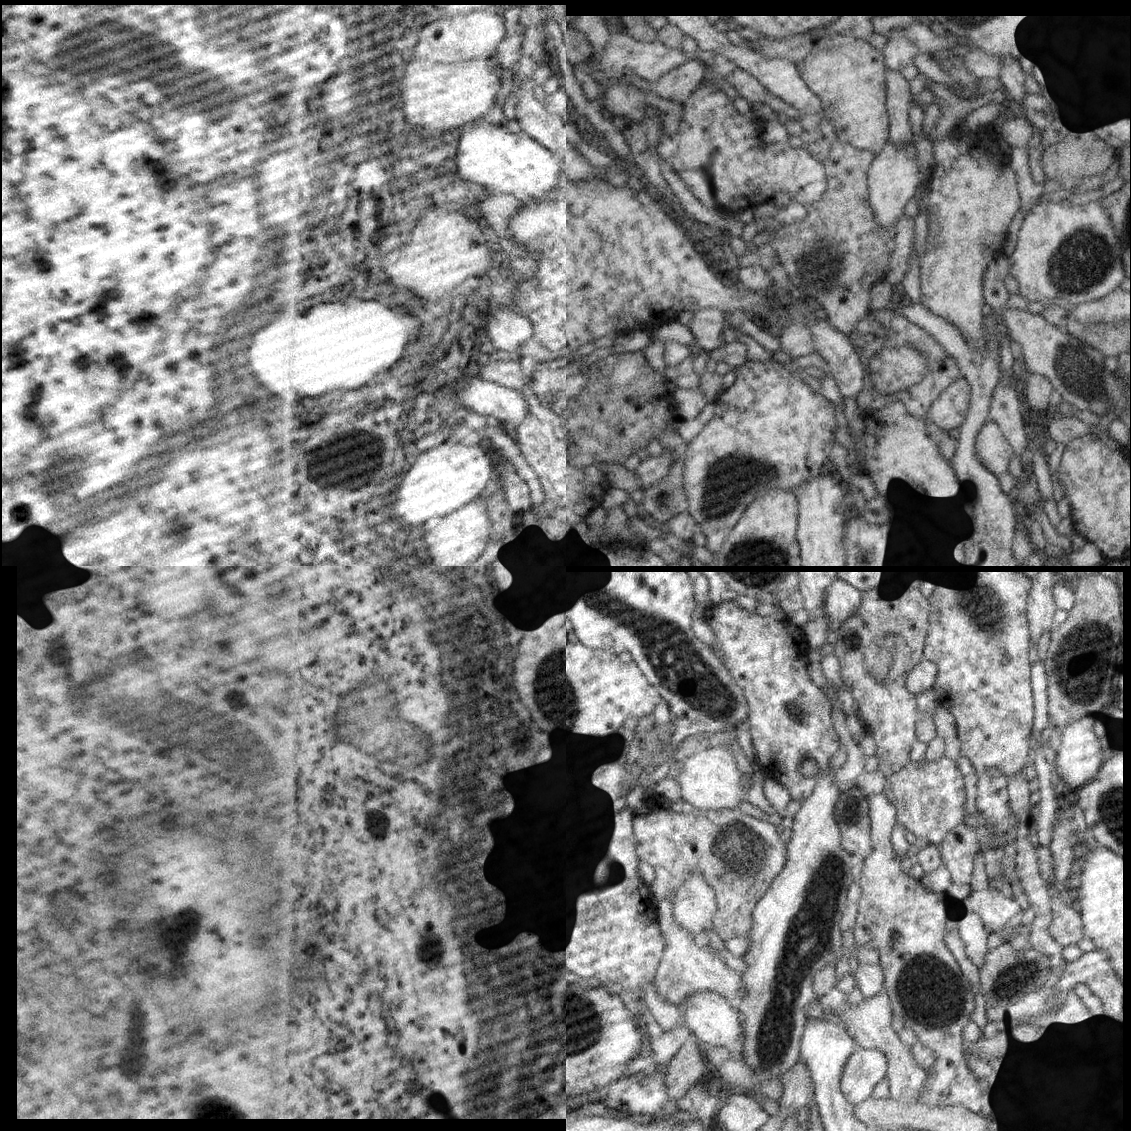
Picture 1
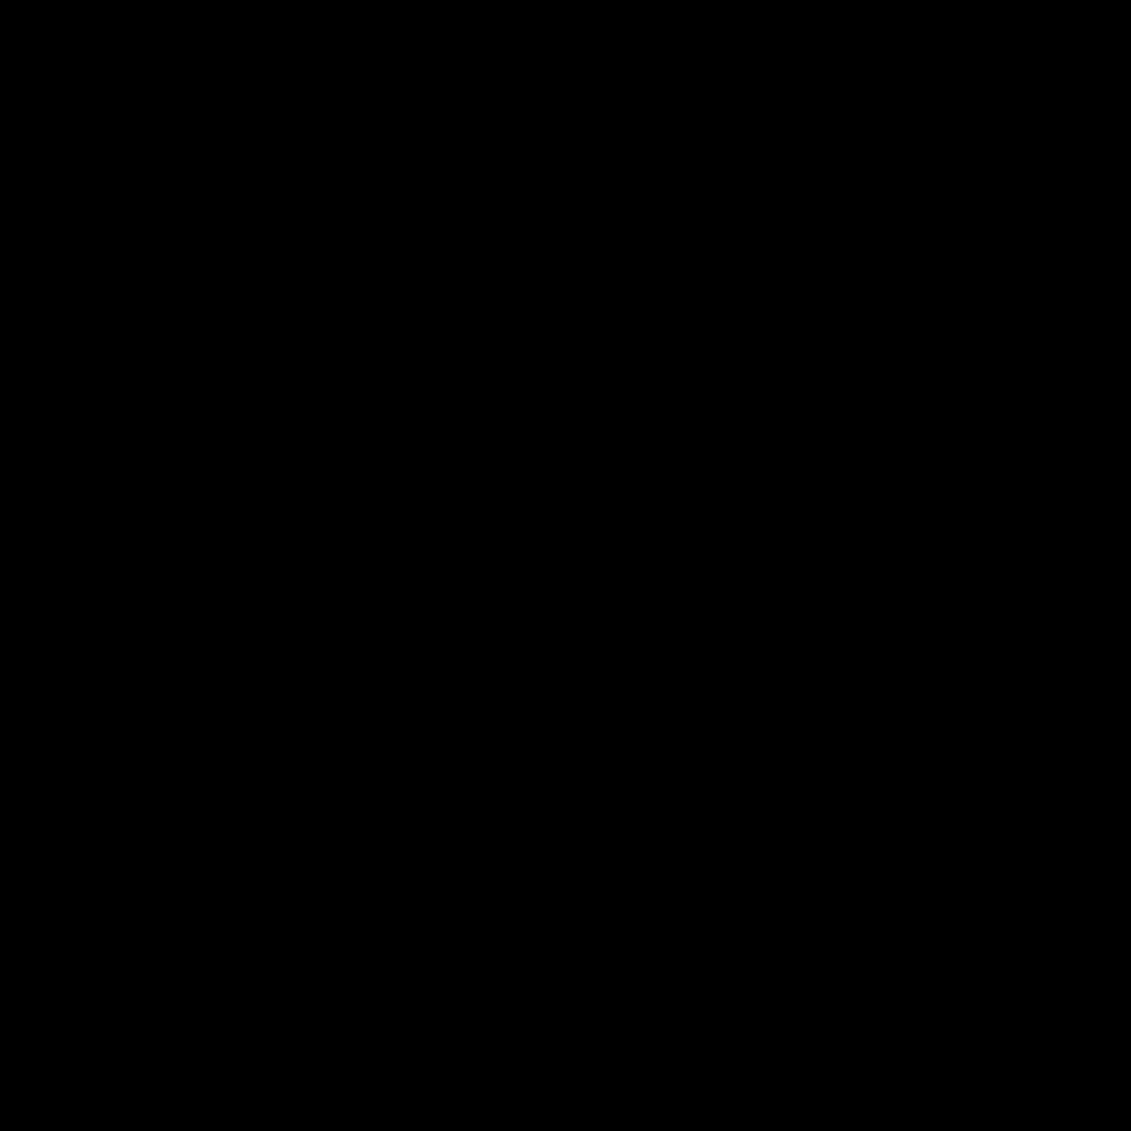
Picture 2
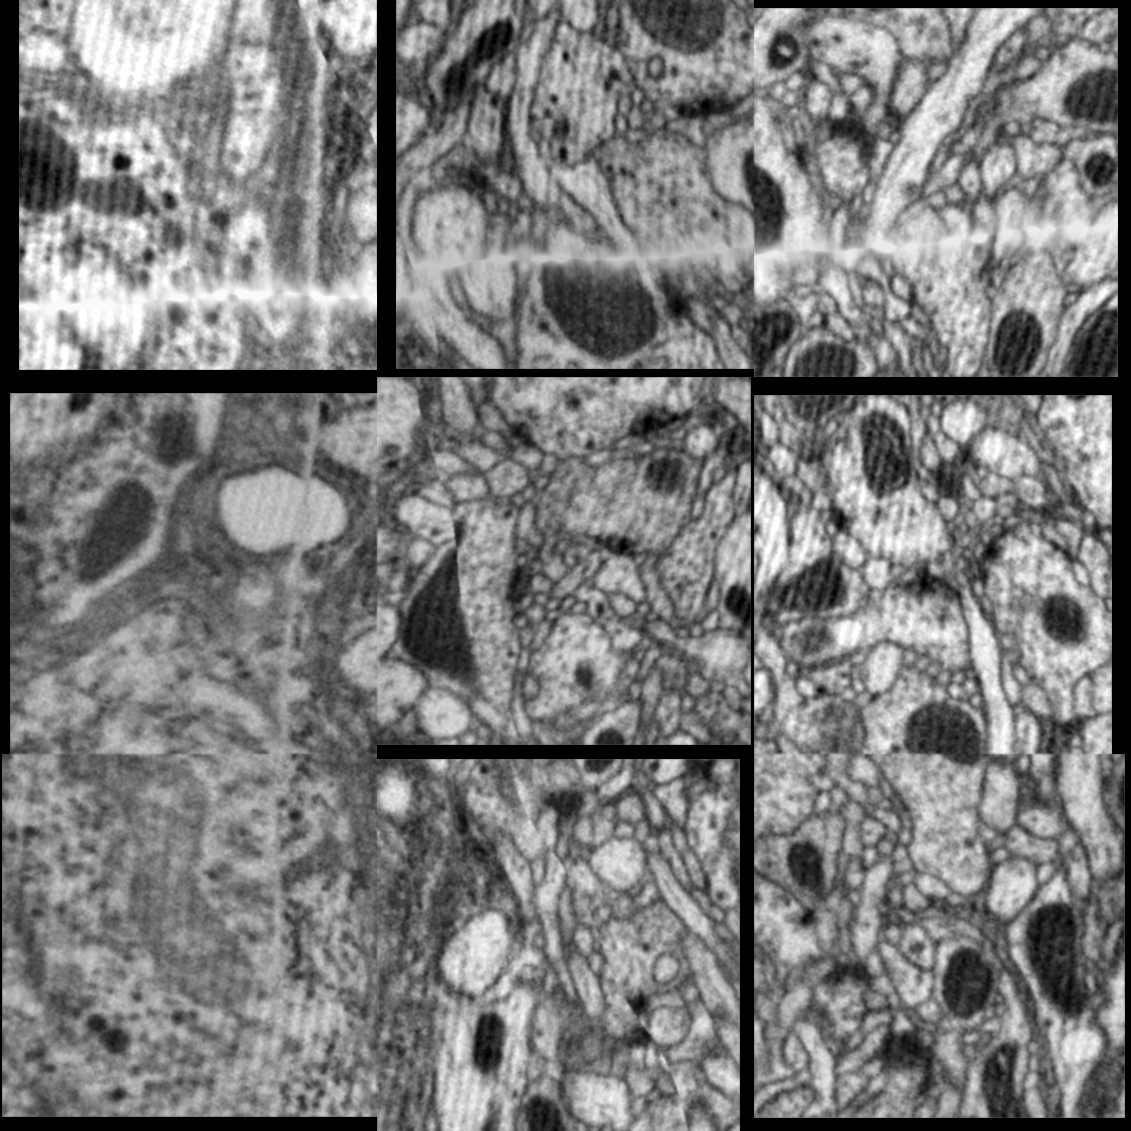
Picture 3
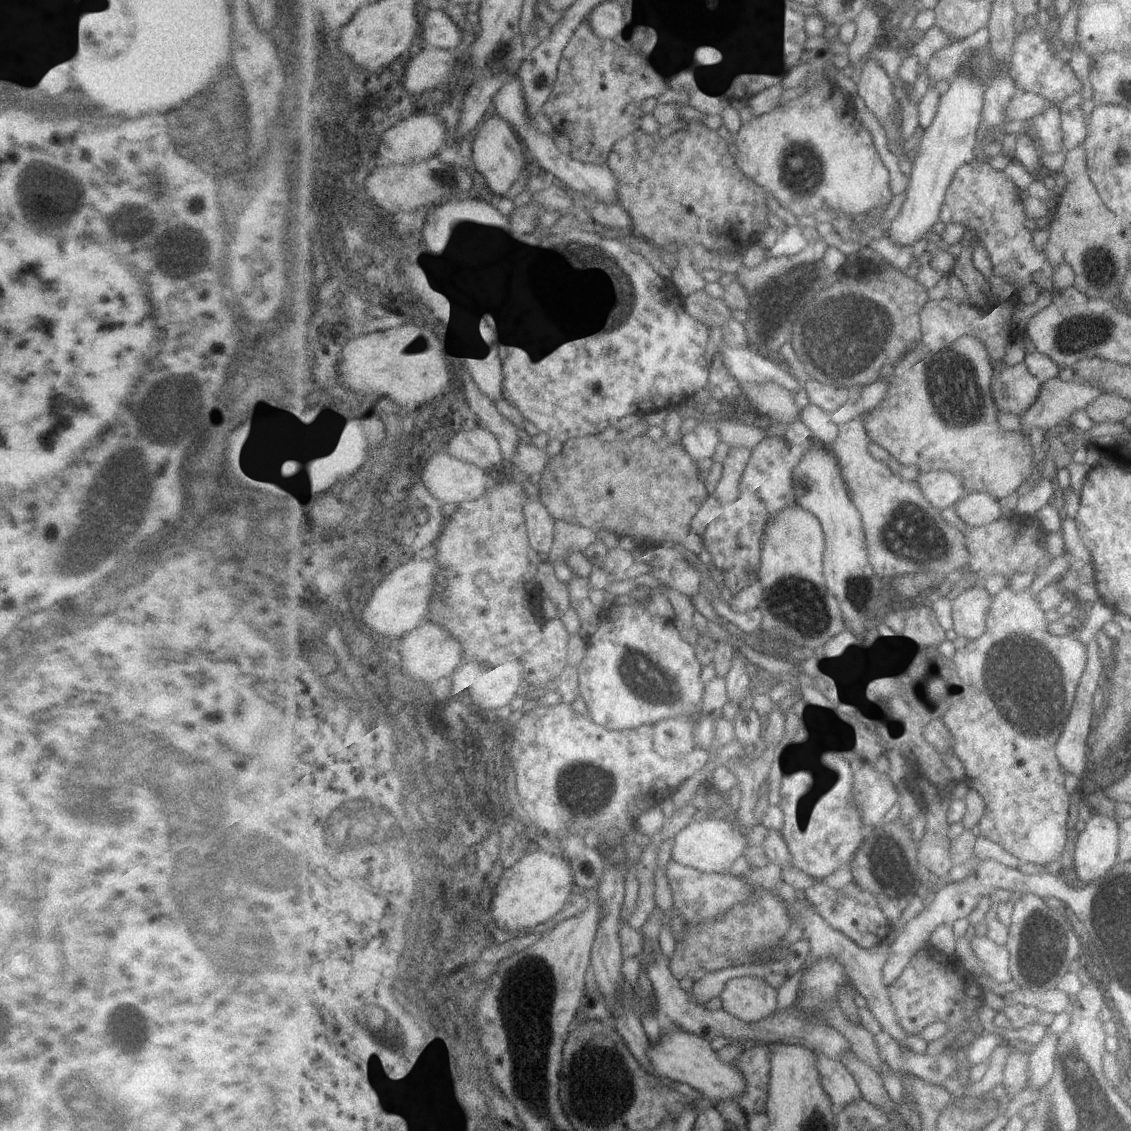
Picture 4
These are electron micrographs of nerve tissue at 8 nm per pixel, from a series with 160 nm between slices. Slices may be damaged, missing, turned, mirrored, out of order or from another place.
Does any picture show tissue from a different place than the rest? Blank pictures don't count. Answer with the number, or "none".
none

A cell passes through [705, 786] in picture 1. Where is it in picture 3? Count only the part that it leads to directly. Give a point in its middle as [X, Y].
[620, 864]

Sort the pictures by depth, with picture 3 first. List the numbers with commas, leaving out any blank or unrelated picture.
3, 4, 1

